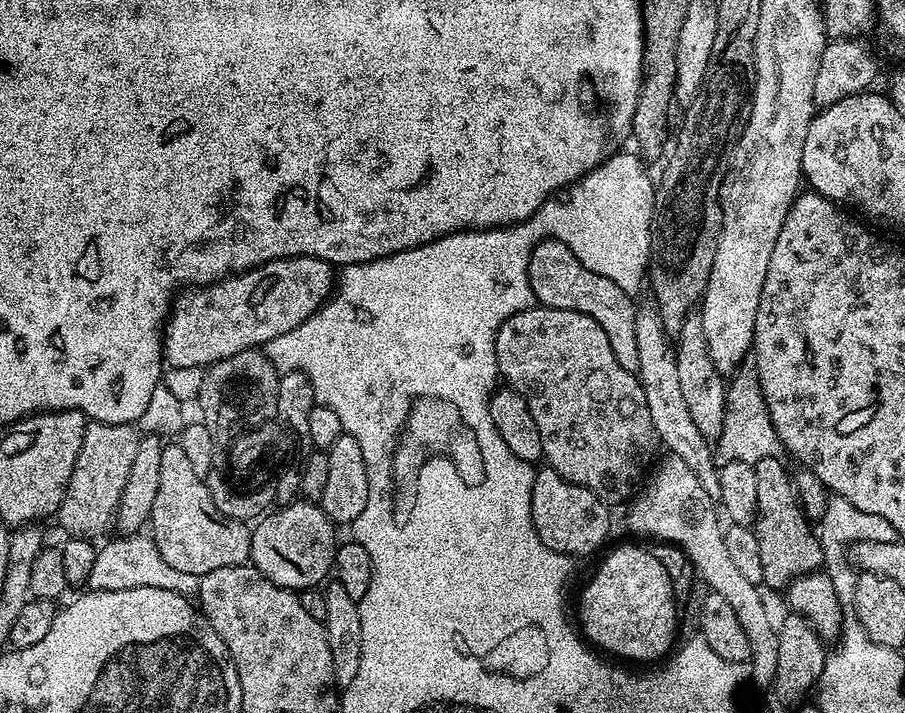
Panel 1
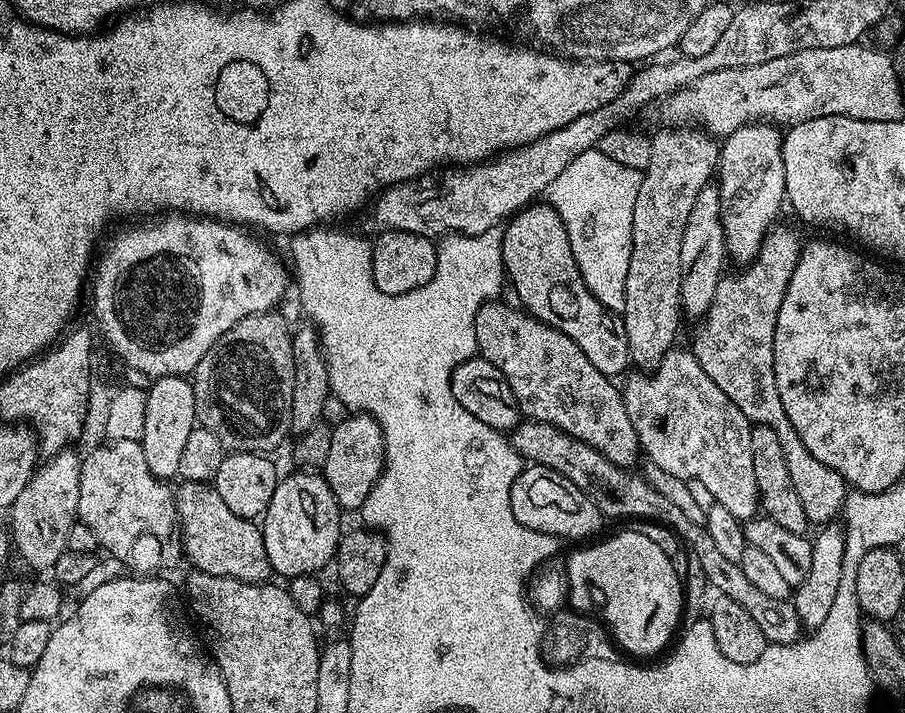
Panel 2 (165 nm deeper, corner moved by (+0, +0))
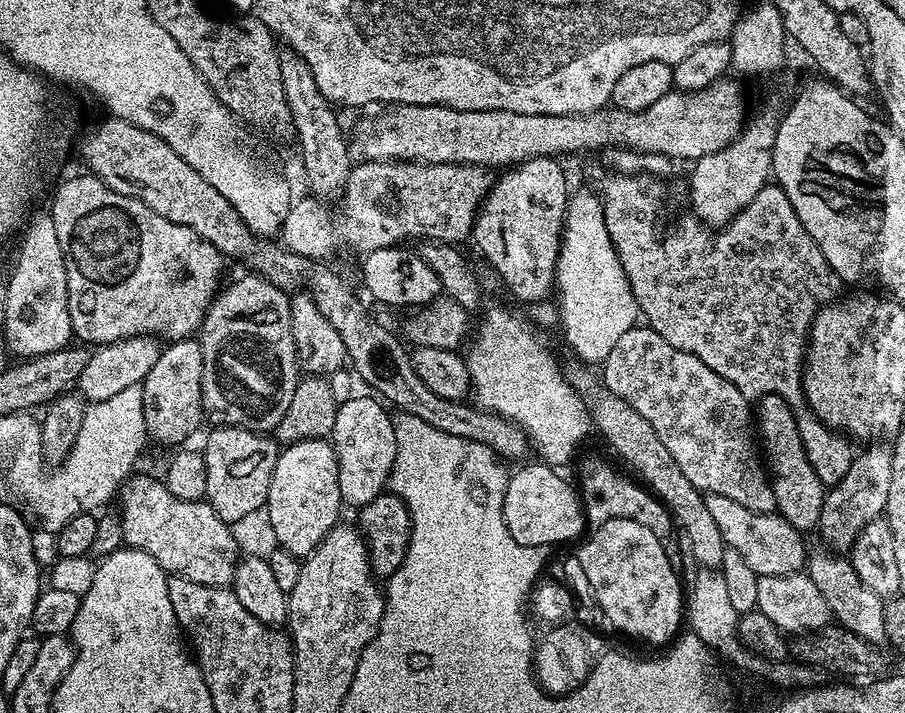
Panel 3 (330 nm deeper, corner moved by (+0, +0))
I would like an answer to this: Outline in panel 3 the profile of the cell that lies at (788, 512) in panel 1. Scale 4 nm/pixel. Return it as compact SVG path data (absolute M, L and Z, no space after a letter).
M778 394L761 396L754 404L754 428L770 473L776 512L801 534L808 534L811 528L813 531L819 525L822 518L826 487L815 474L814 466L810 466L810 458L806 458L806 446L802 446L794 410L790 410L790 406L778 398Z

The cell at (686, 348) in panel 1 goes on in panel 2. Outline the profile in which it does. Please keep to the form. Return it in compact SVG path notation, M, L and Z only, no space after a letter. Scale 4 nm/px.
M710 182L698 194L690 218L686 218L686 230L682 230L682 262L680 263L680 306L685 317L702 318L710 310L718 282L726 274L724 260L729 259L728 247L722 230L722 206L720 190Z

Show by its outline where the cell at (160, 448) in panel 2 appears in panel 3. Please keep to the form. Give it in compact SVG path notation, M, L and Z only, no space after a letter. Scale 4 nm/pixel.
M199 339L171 341L161 351L158 362L154 362L154 370L146 374L142 387L142 404L149 437L160 444L183 445L187 441L184 439L194 435L200 423L206 420L202 406L202 350Z

